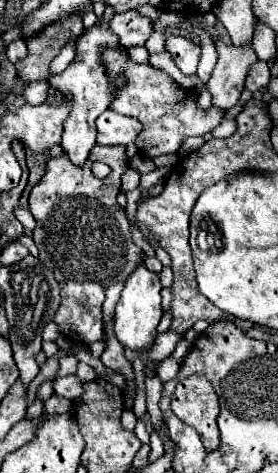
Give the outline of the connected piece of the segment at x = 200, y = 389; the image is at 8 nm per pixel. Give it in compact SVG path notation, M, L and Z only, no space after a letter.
M190 376L190 378L184 378L178 386L176 386L176 392L172 396L172 412L186 424L194 426L198 430L198 434L202 436L202 442L204 442L204 448L206 450L214 450L220 446L220 430L218 430L218 424L216 424L216 418L218 418L218 396L216 392L212 390L212 384L204 378L204 376Z

